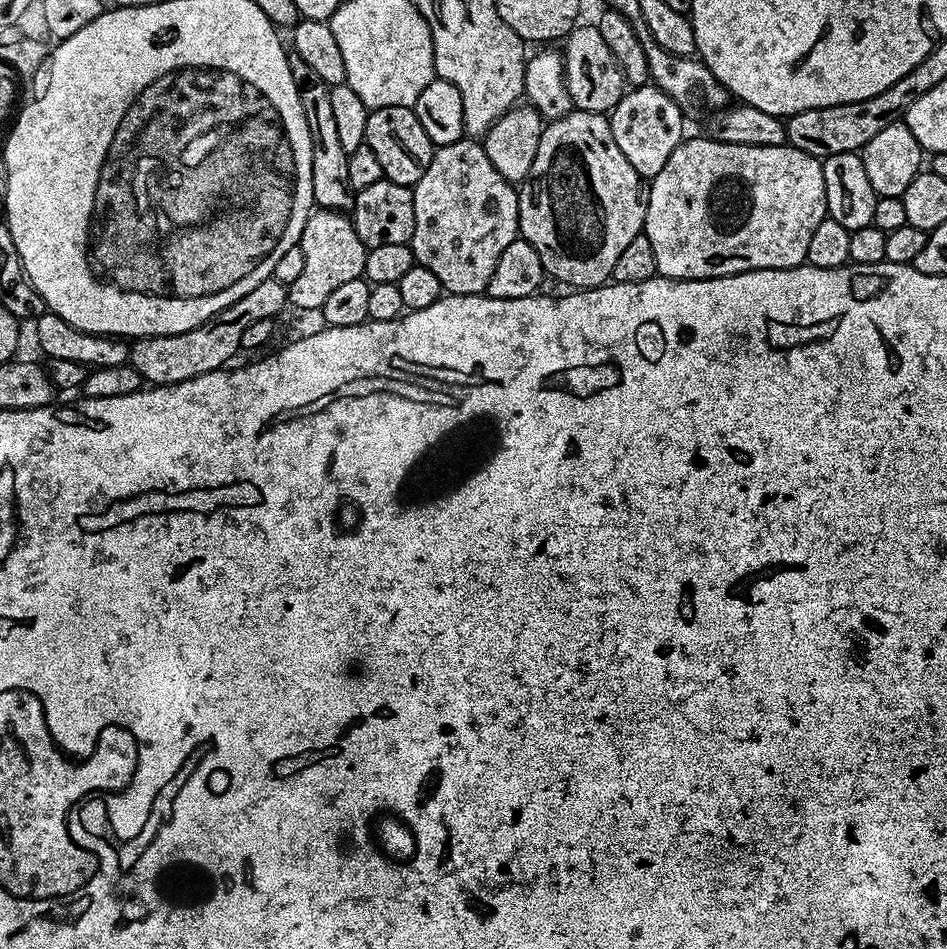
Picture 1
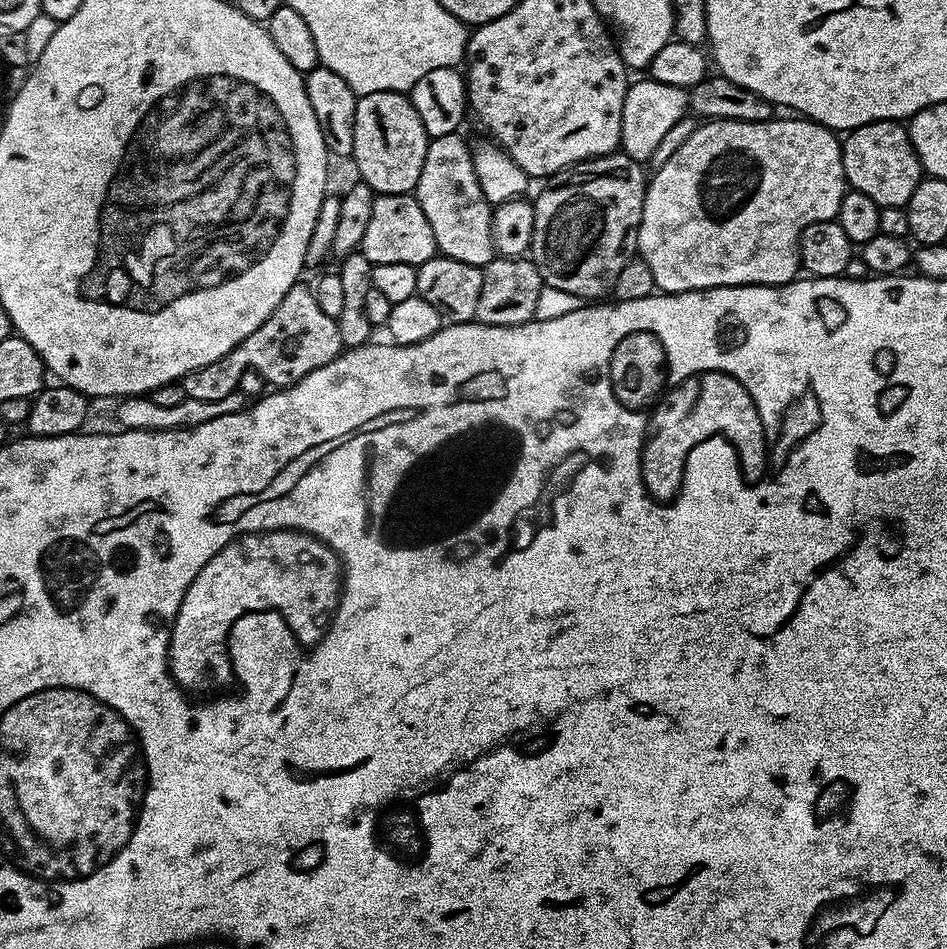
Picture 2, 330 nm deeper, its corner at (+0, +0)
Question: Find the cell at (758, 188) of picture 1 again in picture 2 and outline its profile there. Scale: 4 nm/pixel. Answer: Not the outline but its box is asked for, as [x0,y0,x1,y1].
[636,118,846,294]

